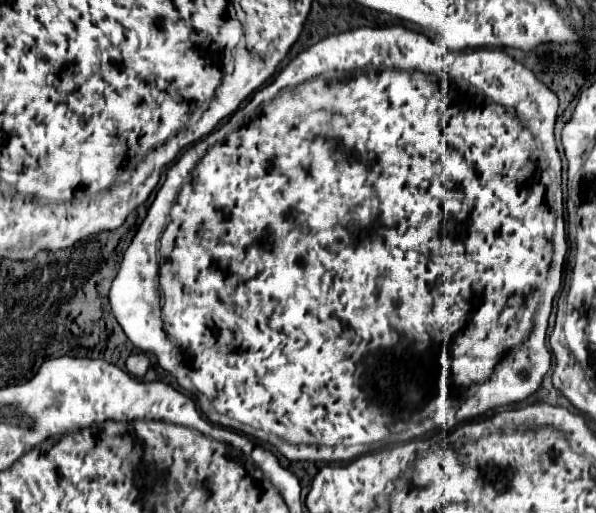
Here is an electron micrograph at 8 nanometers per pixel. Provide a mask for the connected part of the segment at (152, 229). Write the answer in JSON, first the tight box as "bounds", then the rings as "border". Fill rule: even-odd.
{"bounds":[111,26,569,462],"border":[[[403,26],[355,28],[327,36],[291,60],[273,78],[273,82],[259,88],[245,102],[245,106],[227,120],[227,124],[185,150],[185,154],[179,156],[179,160],[167,170],[167,178],[149,206],[145,220],[129,244],[119,272],[111,284],[111,312],[119,326],[123,326],[123,332],[133,342],[133,346],[139,346],[141,352],[155,352],[159,366],[169,372],[179,386],[183,386],[193,396],[206,396],[207,405],[199,405],[199,408],[212,423],[242,432],[260,442],[269,442],[287,460],[347,462],[362,454],[389,447],[391,443],[421,438],[435,428],[451,430],[499,406],[523,402],[539,390],[543,376],[551,368],[551,354],[546,345],[548,320],[555,296],[562,289],[563,270],[569,252],[563,216],[565,200],[561,188],[562,161],[553,134],[557,110],[557,94],[539,82],[529,68],[515,62],[503,50],[451,52],[449,48],[431,42],[425,34],[407,30]],[[441,72],[447,72],[453,78],[463,78],[477,88],[471,86],[467,90],[463,84],[453,82],[447,74]],[[511,108],[515,108],[519,118],[515,112],[511,112]],[[207,228],[219,228],[219,240],[215,240]],[[158,250],[163,264],[158,262]],[[545,278],[545,300],[543,306],[539,306],[541,284]],[[175,350],[181,350],[191,382],[183,376],[183,370],[179,368],[179,354]],[[269,370],[271,382],[267,386],[271,386],[271,398],[265,402],[261,400],[259,386],[261,376]]]}

